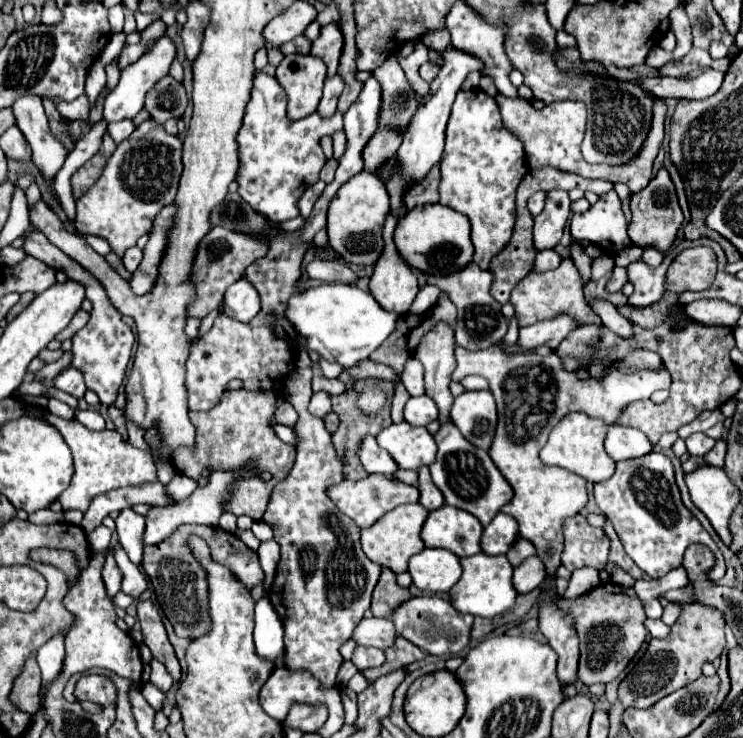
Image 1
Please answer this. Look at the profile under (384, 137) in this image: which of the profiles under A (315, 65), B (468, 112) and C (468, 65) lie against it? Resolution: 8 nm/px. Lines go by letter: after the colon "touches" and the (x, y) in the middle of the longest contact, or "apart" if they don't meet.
A: apart
B: apart
C: touches (401, 142)

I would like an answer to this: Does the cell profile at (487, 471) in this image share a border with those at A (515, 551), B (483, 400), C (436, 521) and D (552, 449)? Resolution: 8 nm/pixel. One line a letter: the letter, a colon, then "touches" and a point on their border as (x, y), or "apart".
A: apart
B: touches (466, 438)
C: touches (466, 511)
D: apart

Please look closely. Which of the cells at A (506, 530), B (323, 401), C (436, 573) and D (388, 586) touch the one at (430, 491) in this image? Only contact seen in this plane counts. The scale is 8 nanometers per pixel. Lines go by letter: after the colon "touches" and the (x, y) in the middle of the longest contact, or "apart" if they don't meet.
A: apart
B: apart
C: apart
D: apart

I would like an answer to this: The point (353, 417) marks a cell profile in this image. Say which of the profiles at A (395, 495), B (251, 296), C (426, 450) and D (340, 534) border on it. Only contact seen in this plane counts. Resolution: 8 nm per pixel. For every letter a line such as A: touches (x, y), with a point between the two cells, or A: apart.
A: touches (356, 479)
B: apart
C: touches (383, 428)
D: touches (338, 455)

